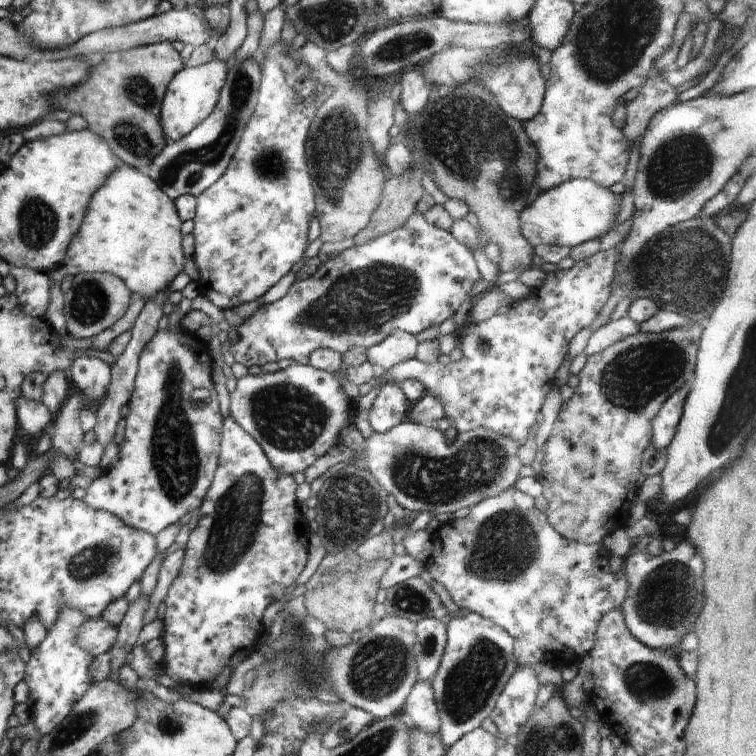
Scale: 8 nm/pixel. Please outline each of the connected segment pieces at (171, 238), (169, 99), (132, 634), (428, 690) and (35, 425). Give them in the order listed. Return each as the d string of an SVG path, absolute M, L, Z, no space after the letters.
M119 163L106 182L92 194L86 216L70 242L64 260L49 273L52 278L50 304L46 312L51 325L62 336L67 334L63 313L62 279L80 273L104 272L118 276L132 293L150 300L164 290L183 270L185 262L180 232L183 220L173 200L145 173Z
M216 53L208 64L195 67L186 66L178 71L178 74L168 84L160 112L162 132L164 132L168 143L178 142L183 136L194 130L202 120L210 116L210 113L216 108L220 91L226 79L226 63L222 62Z
M139 596L126 611L124 618L118 625L118 638L114 646L109 650L112 654L112 664L110 664L110 675L119 672L119 669L125 664L126 656L132 652L138 639L138 634L146 622L144 622L144 612L148 608L149 597Z
M432 681L417 682L406 697L402 710L411 726L426 730L428 734L436 734L441 726Z
M24 396L18 398L18 420L21 421L25 438L30 440L38 434L41 437L52 422L51 415L50 410L41 402L26 400Z

